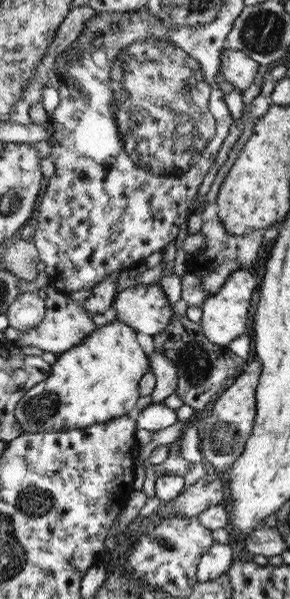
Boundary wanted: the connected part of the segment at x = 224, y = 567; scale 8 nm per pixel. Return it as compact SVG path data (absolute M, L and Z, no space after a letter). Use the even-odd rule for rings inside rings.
M215 542L208 552L202 556L197 566L197 580L208 582L224 575L235 562L230 544L222 545Z

